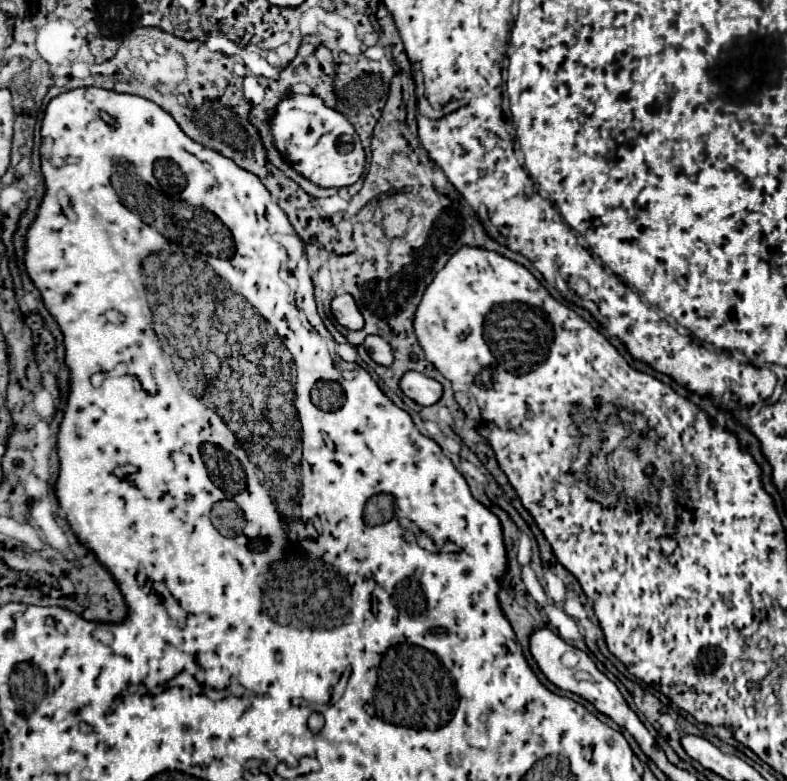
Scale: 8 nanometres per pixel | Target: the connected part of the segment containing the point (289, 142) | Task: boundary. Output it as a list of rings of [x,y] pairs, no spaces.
[[[304,93],[284,95],[274,109],[274,115],[270,121],[270,133],[272,133],[272,141],[274,141],[276,149],[280,151],[280,155],[286,161],[290,161],[292,167],[302,177],[306,177],[308,181],[312,181],[318,187],[336,187],[336,189],[350,187],[364,173],[366,155],[364,155],[364,147],[360,143],[356,129],[342,113],[336,113],[336,109],[328,109],[328,105],[324,105],[324,101],[320,101],[318,95],[304,95]]]

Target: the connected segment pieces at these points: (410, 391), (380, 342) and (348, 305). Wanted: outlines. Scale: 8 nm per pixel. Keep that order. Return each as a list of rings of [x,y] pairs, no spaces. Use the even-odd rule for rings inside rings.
[[[408,371],[402,375],[400,389],[418,405],[434,405],[442,397],[442,385],[416,371]]]
[[[368,335],[364,339],[364,347],[366,347],[366,351],[368,351],[368,355],[370,355],[370,359],[374,363],[384,365],[384,367],[392,365],[392,349],[390,349],[390,345],[382,337]]]
[[[346,293],[344,295],[336,295],[332,299],[332,307],[330,309],[332,309],[332,315],[336,317],[336,321],[342,327],[352,329],[352,331],[364,327],[364,319],[362,319],[352,295],[346,295]]]

